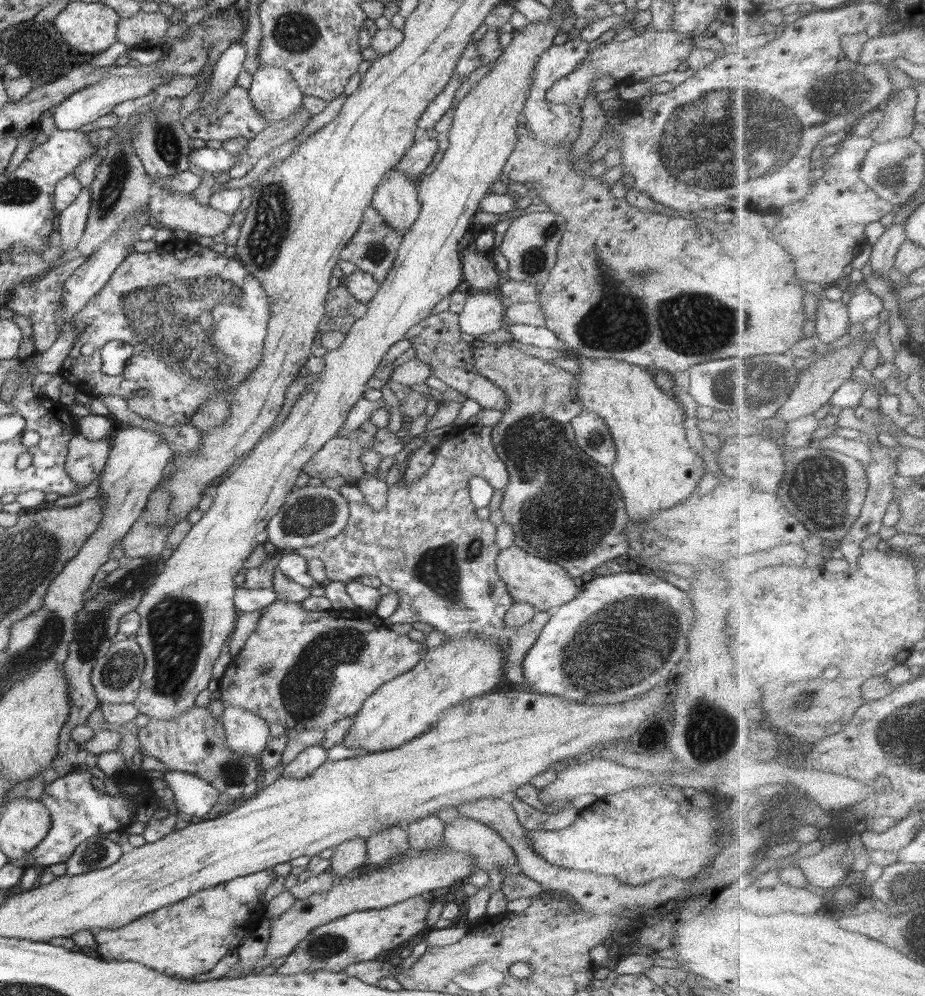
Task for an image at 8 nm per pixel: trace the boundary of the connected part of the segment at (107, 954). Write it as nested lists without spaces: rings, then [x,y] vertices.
[[[274,869],[239,876],[199,890],[180,902],[159,908],[112,930],[93,930],[95,950],[107,961],[132,961],[160,974],[191,979],[210,972],[230,950],[237,949],[247,932],[264,917],[262,892],[276,880]]]

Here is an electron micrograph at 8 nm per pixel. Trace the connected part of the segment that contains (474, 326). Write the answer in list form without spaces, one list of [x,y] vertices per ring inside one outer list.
[[[471,291],[466,296],[466,303],[459,314],[460,330],[462,333],[471,334],[476,339],[484,334],[496,332],[506,326],[503,323],[506,309],[495,291]]]

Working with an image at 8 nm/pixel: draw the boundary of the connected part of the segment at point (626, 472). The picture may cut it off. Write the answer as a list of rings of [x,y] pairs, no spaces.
[[[577,357],[577,362],[581,370],[576,375],[577,398],[584,411],[595,412],[609,426],[617,450],[616,460],[609,469],[623,496],[629,520],[646,520],[656,512],[684,502],[696,488],[706,468],[717,466],[706,466],[706,463],[716,463],[712,455],[698,454],[689,446],[684,429],[685,408],[682,404],[660,389],[656,385],[655,376],[645,367],[609,358]]]

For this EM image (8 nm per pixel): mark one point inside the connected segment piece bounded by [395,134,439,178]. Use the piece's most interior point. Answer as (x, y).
(419, 157)

